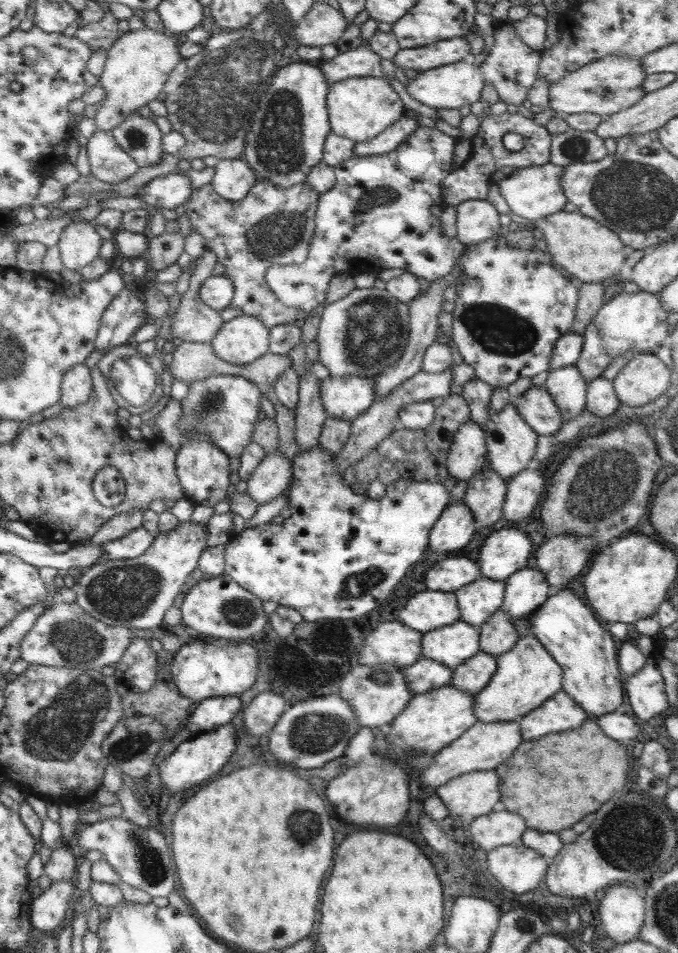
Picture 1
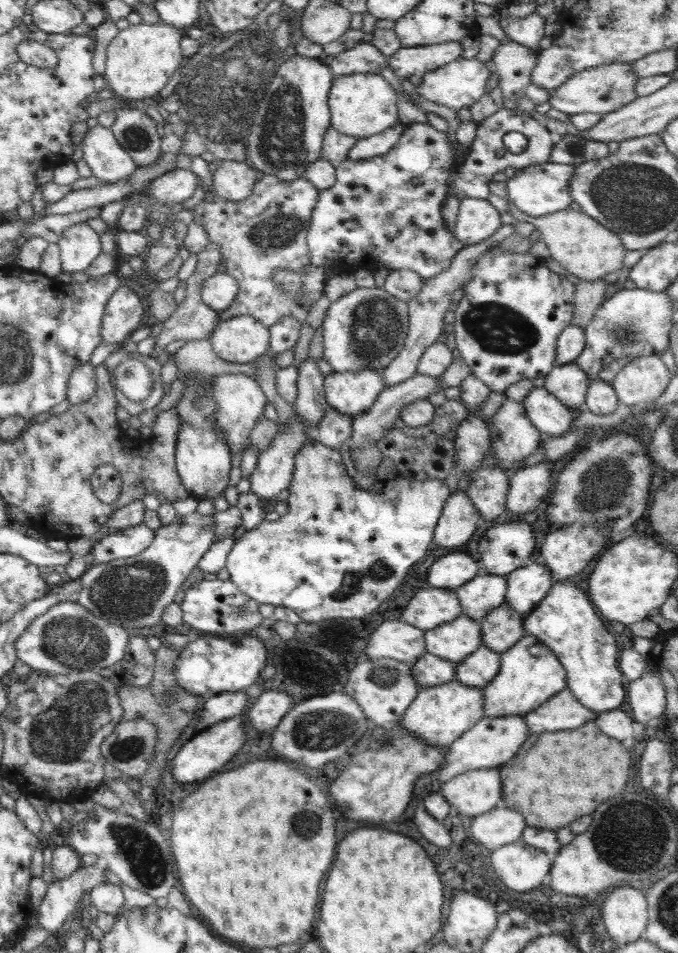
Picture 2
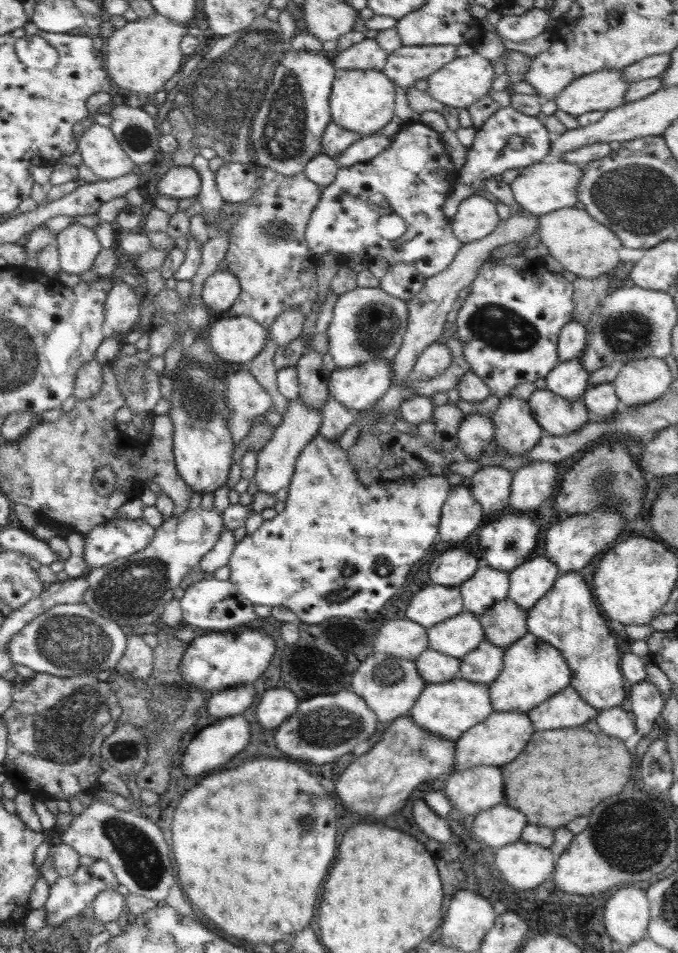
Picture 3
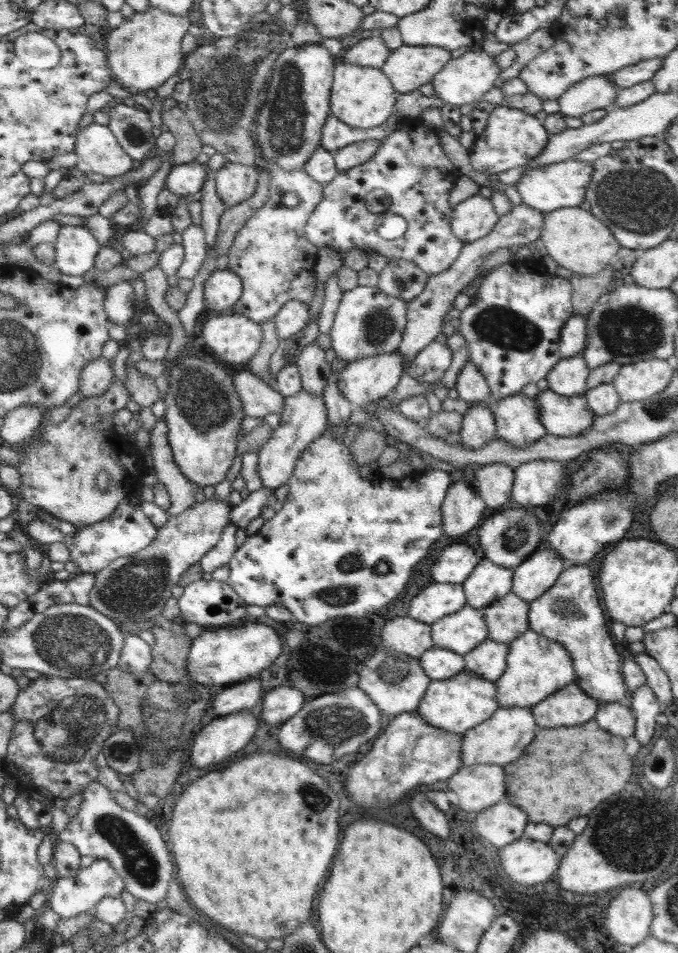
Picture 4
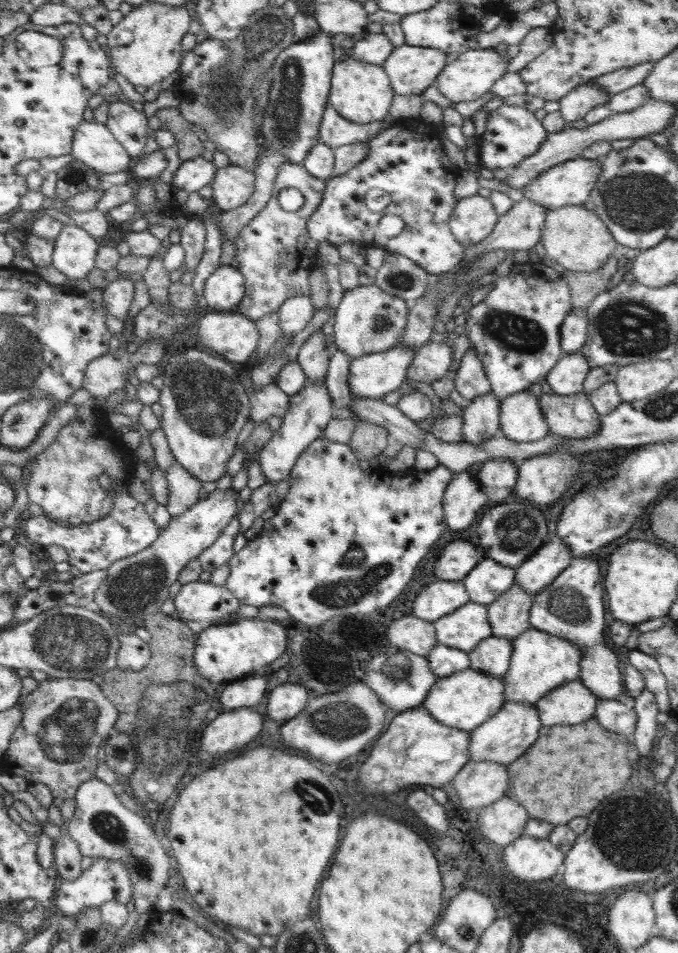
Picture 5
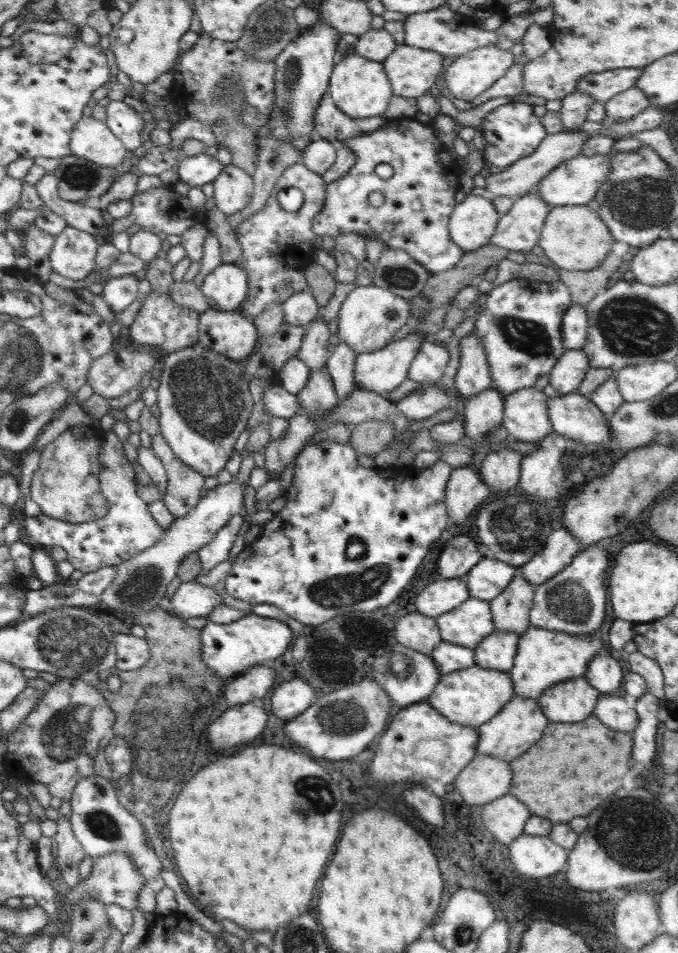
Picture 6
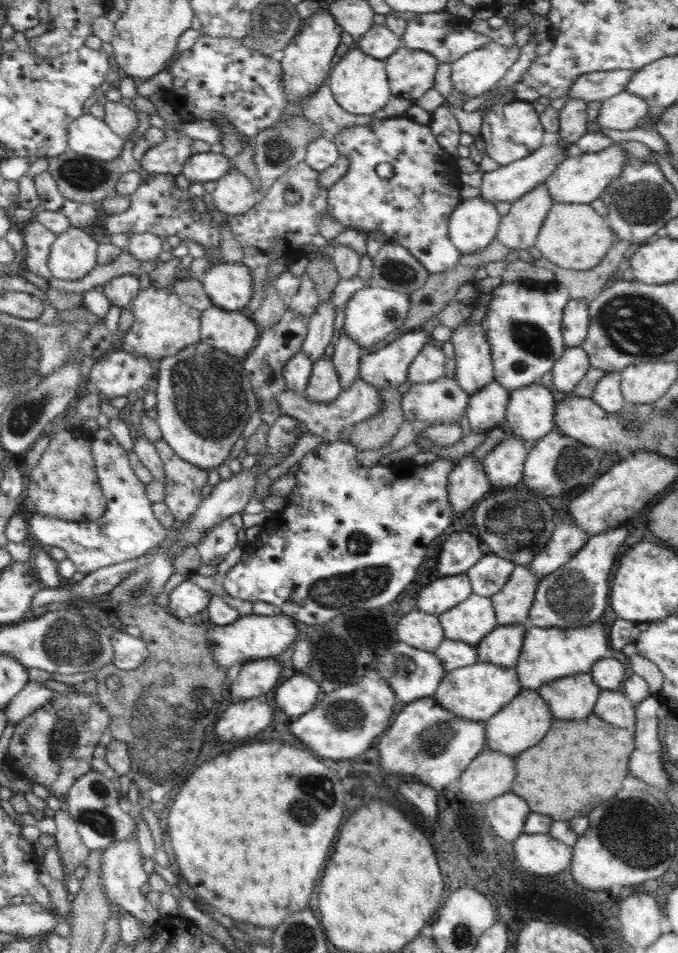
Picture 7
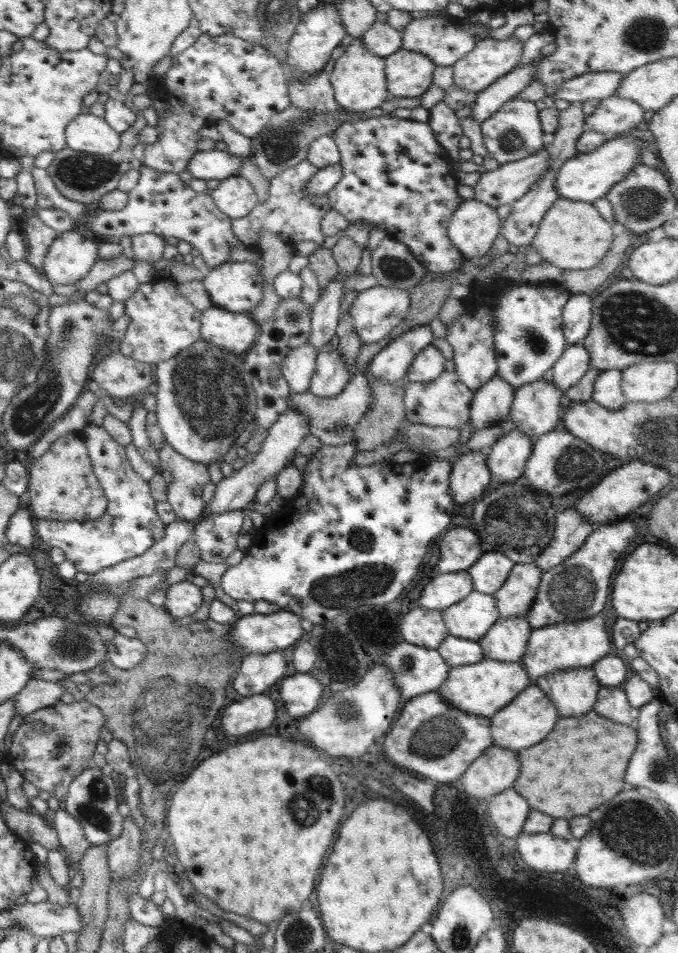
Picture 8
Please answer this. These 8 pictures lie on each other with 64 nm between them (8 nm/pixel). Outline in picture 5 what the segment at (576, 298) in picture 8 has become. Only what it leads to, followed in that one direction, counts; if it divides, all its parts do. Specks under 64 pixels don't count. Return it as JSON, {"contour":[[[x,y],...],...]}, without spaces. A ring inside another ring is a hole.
{"contour":[[[572,309],[561,324],[561,347],[564,353],[574,354],[587,343],[588,317],[584,309]]]}

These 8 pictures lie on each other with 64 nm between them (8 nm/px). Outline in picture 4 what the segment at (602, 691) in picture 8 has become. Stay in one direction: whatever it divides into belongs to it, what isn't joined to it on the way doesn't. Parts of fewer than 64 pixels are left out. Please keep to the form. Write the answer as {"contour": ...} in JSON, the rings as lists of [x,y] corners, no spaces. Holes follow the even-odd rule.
{"contour":[[[611,702],[598,705],[596,711],[596,720],[600,728],[616,734],[616,736],[622,736],[622,738],[628,738],[628,736],[634,736],[635,718],[630,707],[626,707],[618,702]]]}

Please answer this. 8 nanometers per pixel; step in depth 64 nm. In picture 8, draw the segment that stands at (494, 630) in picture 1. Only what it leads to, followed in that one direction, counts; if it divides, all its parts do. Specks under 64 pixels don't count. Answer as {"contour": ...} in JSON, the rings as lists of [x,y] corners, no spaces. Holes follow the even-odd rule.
{"contour":[[[515,563],[504,584],[493,594],[500,619],[516,618],[529,612],[542,573],[536,563]]]}

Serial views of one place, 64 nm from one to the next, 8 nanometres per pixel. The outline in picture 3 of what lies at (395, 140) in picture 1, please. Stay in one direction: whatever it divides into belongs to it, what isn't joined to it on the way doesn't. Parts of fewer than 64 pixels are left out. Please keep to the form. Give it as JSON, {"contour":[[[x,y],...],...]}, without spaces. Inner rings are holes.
{"contour":[[[382,134],[368,135],[360,138],[352,146],[349,146],[337,161],[337,166],[352,167],[358,162],[367,162],[380,154],[394,140],[394,137],[386,137]]]}

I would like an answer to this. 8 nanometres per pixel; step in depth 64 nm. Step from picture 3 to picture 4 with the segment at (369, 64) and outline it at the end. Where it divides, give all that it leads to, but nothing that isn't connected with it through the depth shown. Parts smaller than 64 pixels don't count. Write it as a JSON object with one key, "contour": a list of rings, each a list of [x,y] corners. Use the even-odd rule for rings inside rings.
{"contour":[[[369,35],[360,38],[360,42],[352,45],[348,50],[344,50],[344,52],[342,64],[378,69],[384,66],[390,55],[390,51],[382,38]]]}

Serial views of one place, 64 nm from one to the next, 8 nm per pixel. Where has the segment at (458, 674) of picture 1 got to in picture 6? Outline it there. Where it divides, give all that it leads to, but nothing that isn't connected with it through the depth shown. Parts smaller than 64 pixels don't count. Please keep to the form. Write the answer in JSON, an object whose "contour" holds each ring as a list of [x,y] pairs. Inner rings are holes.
{"contour":[[[494,629],[485,636],[474,651],[476,665],[485,669],[508,673],[513,667],[519,635]]]}

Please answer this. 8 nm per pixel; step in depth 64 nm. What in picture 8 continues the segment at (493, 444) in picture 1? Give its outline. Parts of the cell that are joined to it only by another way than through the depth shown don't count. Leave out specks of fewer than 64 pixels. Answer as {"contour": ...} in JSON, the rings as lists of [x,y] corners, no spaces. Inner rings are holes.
{"contour":[[[543,378],[519,386],[514,391],[515,395],[510,409],[510,418],[512,418],[515,428],[531,439],[536,439],[554,430],[561,423],[560,397],[563,393],[557,386]]]}

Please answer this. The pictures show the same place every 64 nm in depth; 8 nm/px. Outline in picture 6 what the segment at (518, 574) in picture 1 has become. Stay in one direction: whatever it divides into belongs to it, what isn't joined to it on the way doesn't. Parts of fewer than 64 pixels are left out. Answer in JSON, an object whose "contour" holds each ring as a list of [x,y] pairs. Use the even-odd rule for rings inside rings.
{"contour":[[[558,528],[550,534],[544,548],[520,567],[520,572],[529,585],[535,588],[568,566],[572,557],[580,550],[579,542],[572,539],[572,534],[566,528]]]}

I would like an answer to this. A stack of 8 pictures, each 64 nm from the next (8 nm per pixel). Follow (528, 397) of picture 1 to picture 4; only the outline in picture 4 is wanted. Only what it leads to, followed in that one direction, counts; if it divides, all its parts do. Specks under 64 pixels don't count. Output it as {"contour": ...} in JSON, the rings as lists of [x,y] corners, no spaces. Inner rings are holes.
{"contour":[[[540,391],[534,396],[535,405],[547,433],[554,436],[580,436],[592,426],[593,412],[585,393],[575,396]]]}

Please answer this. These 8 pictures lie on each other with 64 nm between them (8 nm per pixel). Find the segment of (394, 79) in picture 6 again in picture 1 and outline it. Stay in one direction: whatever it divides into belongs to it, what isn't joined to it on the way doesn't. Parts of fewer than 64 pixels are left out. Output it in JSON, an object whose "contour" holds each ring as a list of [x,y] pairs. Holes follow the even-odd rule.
{"contour":[[[465,37],[442,40],[420,48],[401,49],[392,62],[396,69],[412,69],[418,72],[431,70],[454,62],[471,59],[471,46]]]}

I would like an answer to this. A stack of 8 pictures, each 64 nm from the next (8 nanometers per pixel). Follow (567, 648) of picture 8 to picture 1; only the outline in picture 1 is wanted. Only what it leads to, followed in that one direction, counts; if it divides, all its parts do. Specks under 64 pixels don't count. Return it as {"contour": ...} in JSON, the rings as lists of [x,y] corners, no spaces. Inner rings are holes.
{"contour":[[[532,634],[519,637],[516,644],[508,652],[496,657],[496,662],[497,669],[490,682],[475,696],[473,711],[480,722],[518,721],[518,718],[538,708],[553,694],[562,690],[563,670],[548,650],[544,648],[544,645]]]}

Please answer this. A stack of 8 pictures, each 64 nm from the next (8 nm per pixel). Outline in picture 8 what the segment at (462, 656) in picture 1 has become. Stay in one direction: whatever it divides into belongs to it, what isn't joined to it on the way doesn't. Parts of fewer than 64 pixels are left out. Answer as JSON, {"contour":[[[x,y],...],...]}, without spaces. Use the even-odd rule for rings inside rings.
{"contour":[[[473,590],[466,598],[441,612],[448,634],[479,642],[500,618],[495,598]]]}

